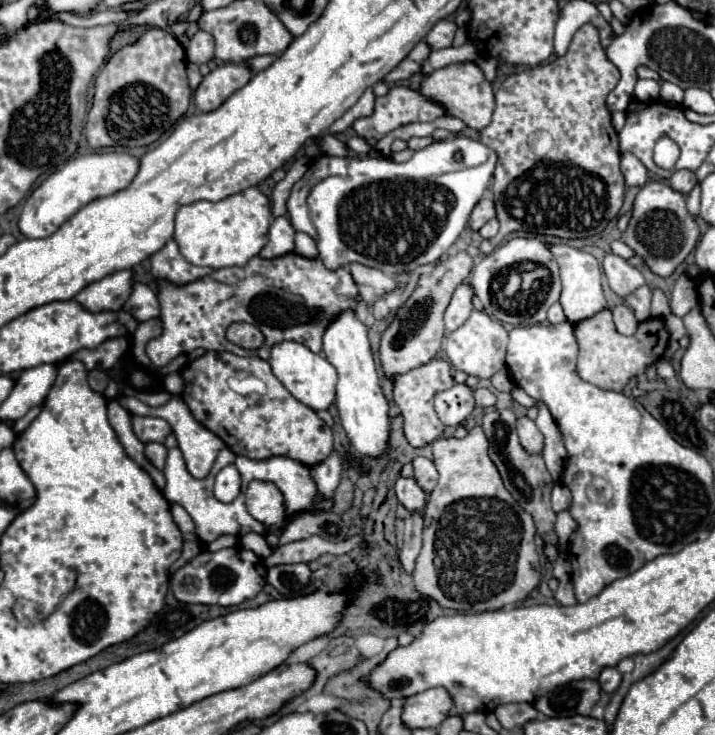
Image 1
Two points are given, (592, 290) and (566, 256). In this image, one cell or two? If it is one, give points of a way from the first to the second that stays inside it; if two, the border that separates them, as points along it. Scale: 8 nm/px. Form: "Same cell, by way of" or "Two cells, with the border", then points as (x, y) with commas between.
Same cell, by way of (579, 271)

